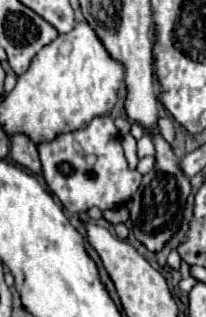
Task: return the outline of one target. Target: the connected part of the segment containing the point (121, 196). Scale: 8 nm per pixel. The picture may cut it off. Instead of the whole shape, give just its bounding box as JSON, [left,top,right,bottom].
[38,116,142,212]

